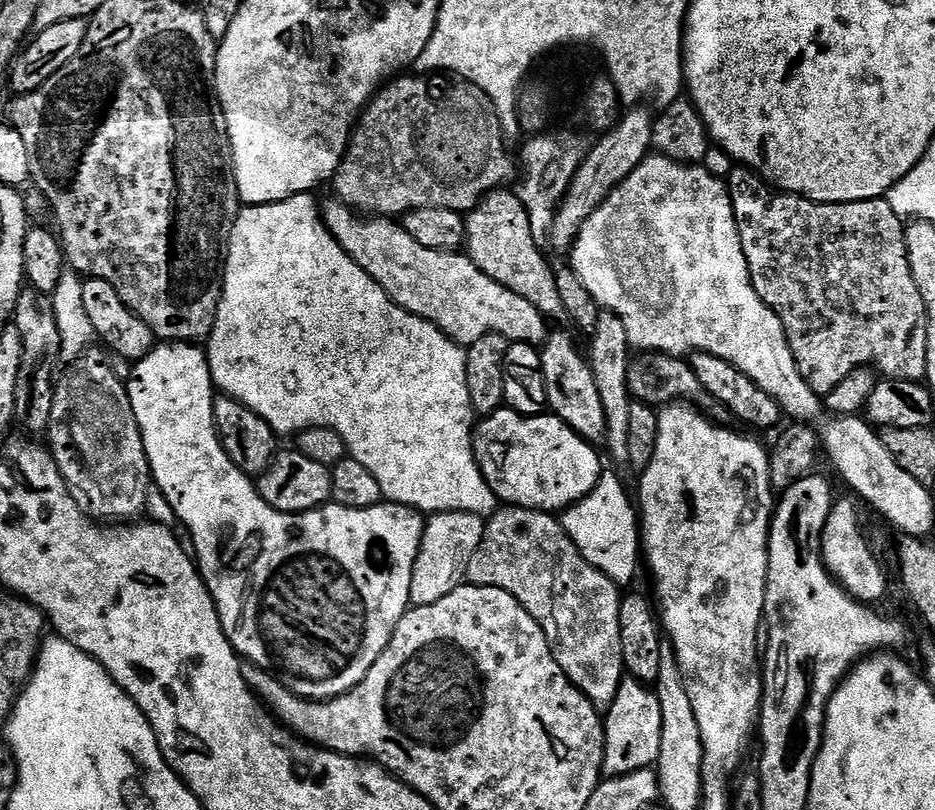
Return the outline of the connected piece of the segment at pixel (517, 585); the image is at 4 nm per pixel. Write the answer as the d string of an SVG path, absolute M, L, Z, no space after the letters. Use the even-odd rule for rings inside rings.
M497 507L496 513L487 517L484 537L478 550L474 550L474 558L470 558L466 580L470 584L506 590L506 594L513 596L542 626L558 666L562 666L574 687L598 710L611 706L618 686L626 678L622 634L618 630L622 588L578 554L578 546L570 542L570 534L566 534L563 523L555 515L533 508Z

